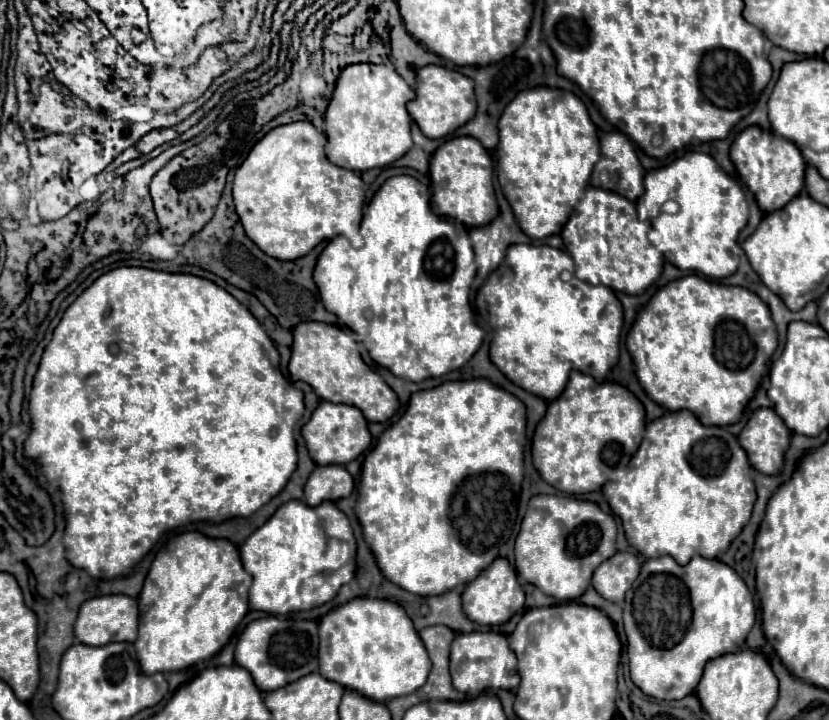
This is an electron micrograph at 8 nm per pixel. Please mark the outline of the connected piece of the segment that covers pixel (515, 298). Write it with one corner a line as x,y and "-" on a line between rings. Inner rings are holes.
528,244
510,246
506,260
486,278
474,302
482,320
494,328
490,344
492,362
516,386
544,398
546,402
562,394
570,370
580,370
602,382
606,372
618,362
618,342
622,330
622,304
616,298
618,290
606,287
602,284
592,286
574,278
574,260
564,250
-
562,272
572,274
568,282
562,280

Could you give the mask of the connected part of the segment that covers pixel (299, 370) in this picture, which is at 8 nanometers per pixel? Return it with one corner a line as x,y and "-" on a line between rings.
340,318
336,324
302,322
294,328
292,358
288,364
290,378
310,384
322,400
358,406
368,422
384,422
398,410
398,398
377,371
364,362
363,350
366,346

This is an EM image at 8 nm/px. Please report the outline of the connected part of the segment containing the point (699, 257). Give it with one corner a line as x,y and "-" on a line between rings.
686,152
670,164
650,170
644,176
644,186
644,196
636,201
638,218
649,220
652,224
648,240
654,246
654,250
662,253
664,263
674,264
680,270
696,270
710,278
726,278
736,272
740,250
738,234
748,222
748,202
736,178
726,174
712,156
702,152

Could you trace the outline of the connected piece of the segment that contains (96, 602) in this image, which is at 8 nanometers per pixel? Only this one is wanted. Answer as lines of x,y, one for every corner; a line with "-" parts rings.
108,594
86,600
80,606
78,620
74,624
76,638
88,646
104,646
106,642
134,642
138,630
138,602
126,594

